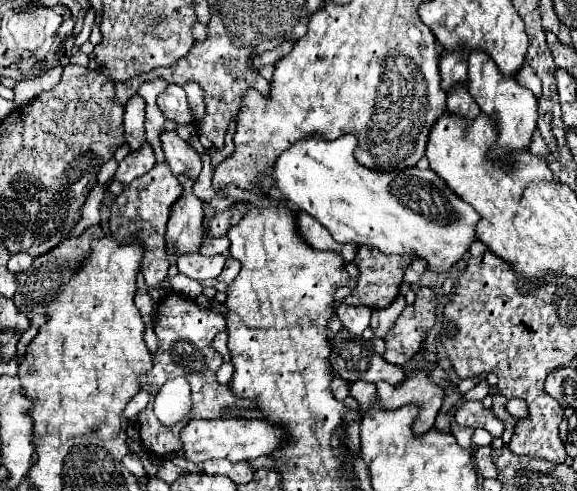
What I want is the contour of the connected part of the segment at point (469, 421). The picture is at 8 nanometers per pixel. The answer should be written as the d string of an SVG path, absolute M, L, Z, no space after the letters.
M470 400L466 402L456 414L454 414L454 422L458 426L470 426L470 428L484 428L488 430L494 438L502 436L504 432L504 424L494 416L494 412L490 408L484 408L480 400Z

